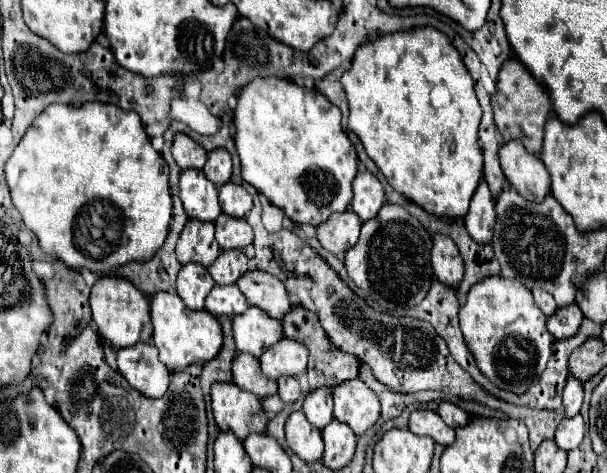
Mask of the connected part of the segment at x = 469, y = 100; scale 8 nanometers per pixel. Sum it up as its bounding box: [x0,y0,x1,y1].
[341,27,483,219]

